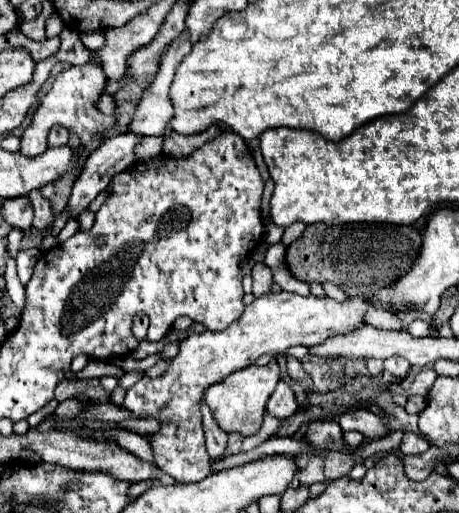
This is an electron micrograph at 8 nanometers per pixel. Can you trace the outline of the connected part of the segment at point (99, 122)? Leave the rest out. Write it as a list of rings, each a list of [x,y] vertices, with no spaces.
[[[93,63],[83,65],[83,67],[69,67],[69,69],[61,71],[57,81],[49,89],[49,93],[41,99],[41,105],[39,105],[39,109],[33,115],[33,123],[29,125],[25,135],[21,137],[21,153],[27,155],[27,157],[41,155],[47,149],[47,135],[49,135],[53,125],[63,125],[69,131],[75,131],[79,135],[81,143],[89,151],[97,149],[103,143],[103,139],[99,139],[99,133],[103,129],[109,129],[115,123],[113,117],[103,115],[95,107],[95,101],[101,95],[103,85],[105,85],[105,75],[103,75],[101,67],[97,67]]]

